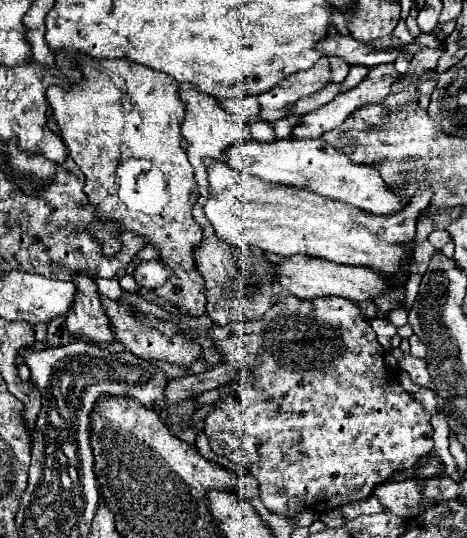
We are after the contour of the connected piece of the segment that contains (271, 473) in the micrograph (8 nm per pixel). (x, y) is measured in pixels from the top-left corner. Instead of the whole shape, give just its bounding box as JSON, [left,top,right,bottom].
[117,296,433,516]

